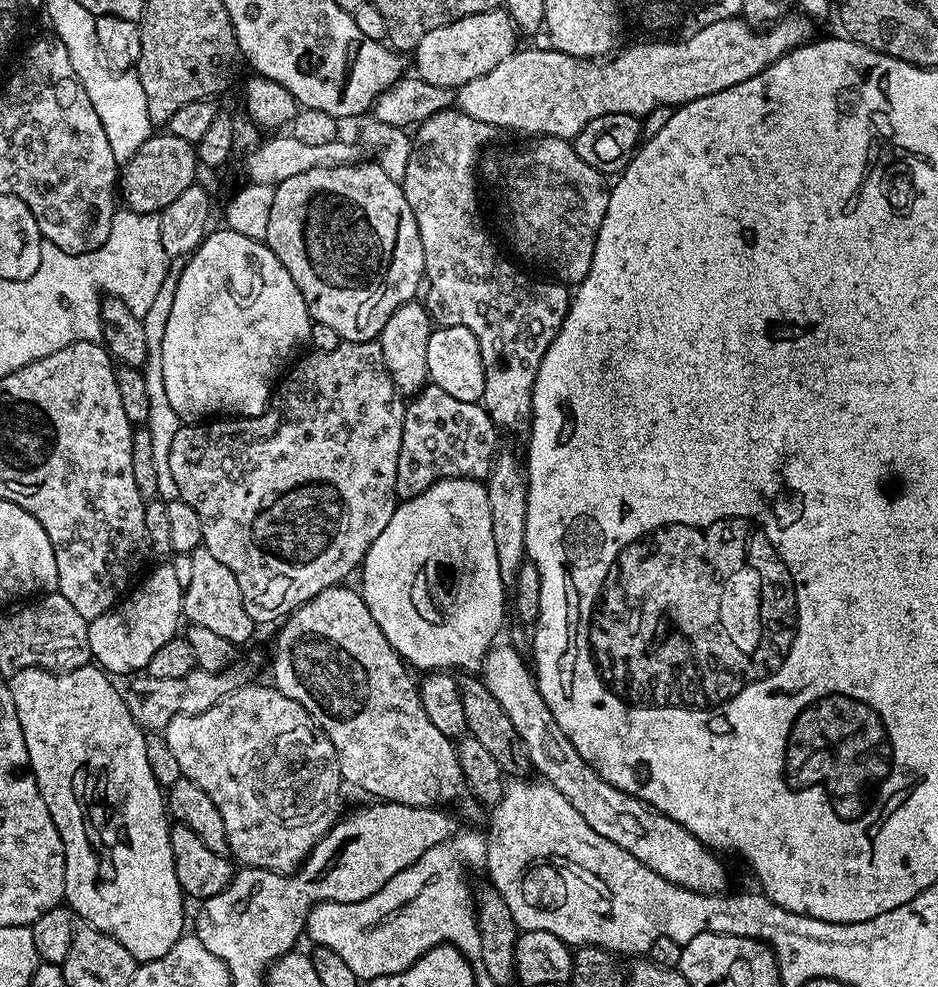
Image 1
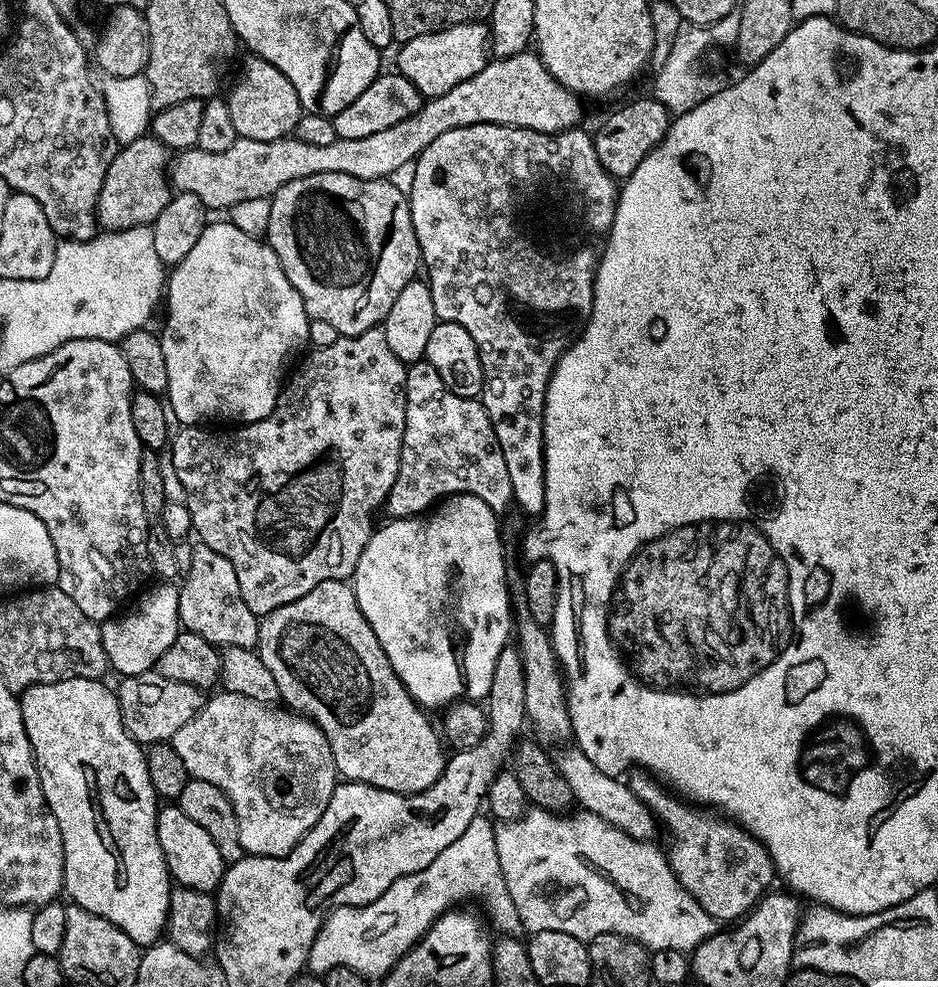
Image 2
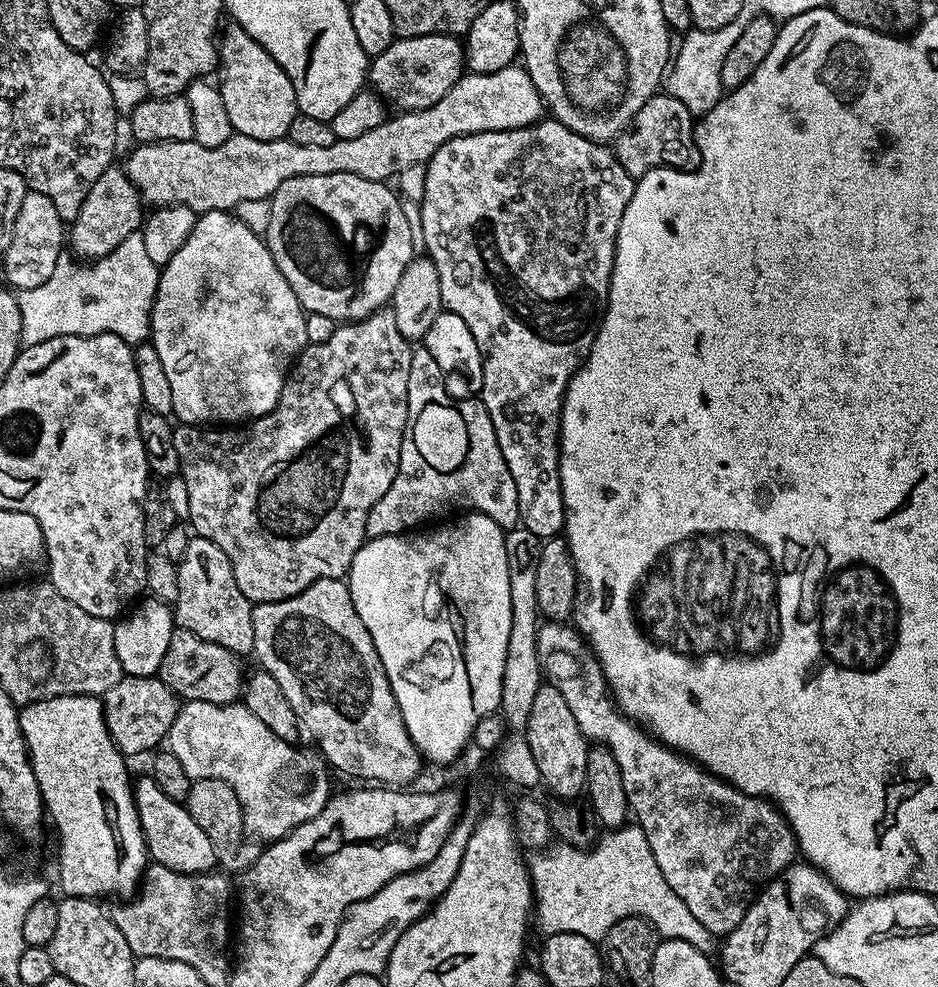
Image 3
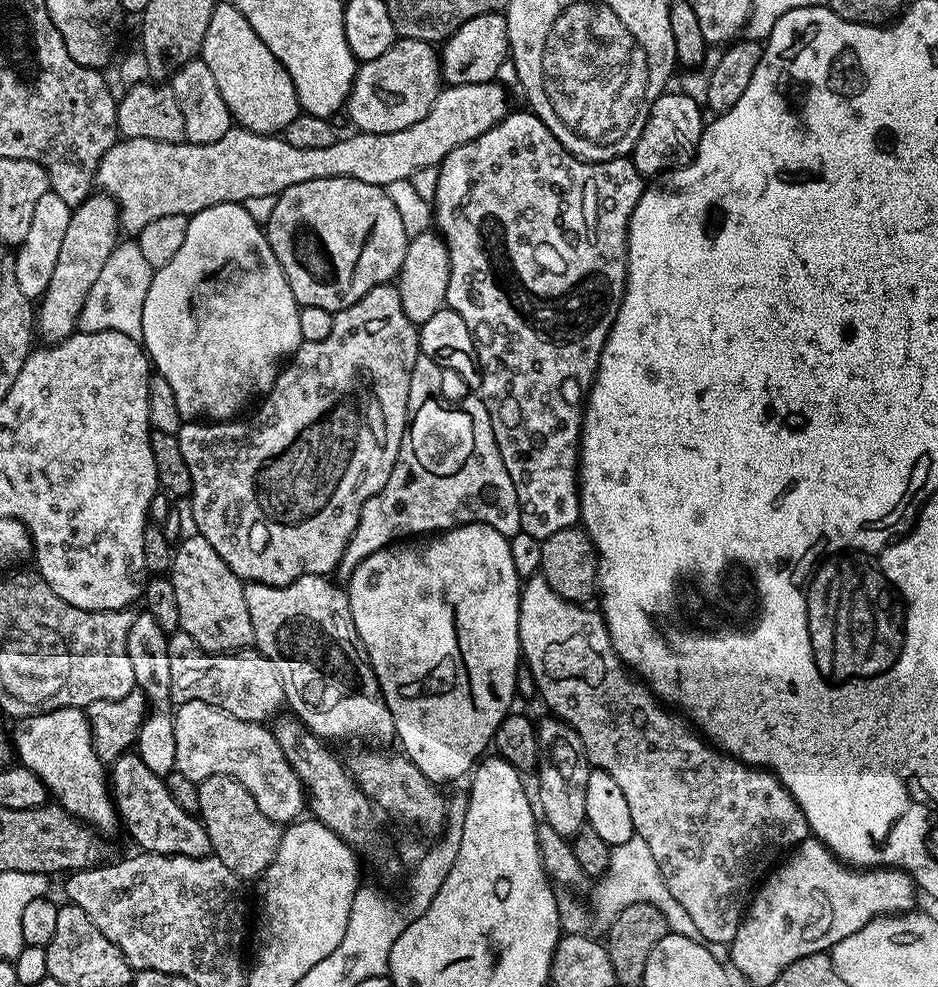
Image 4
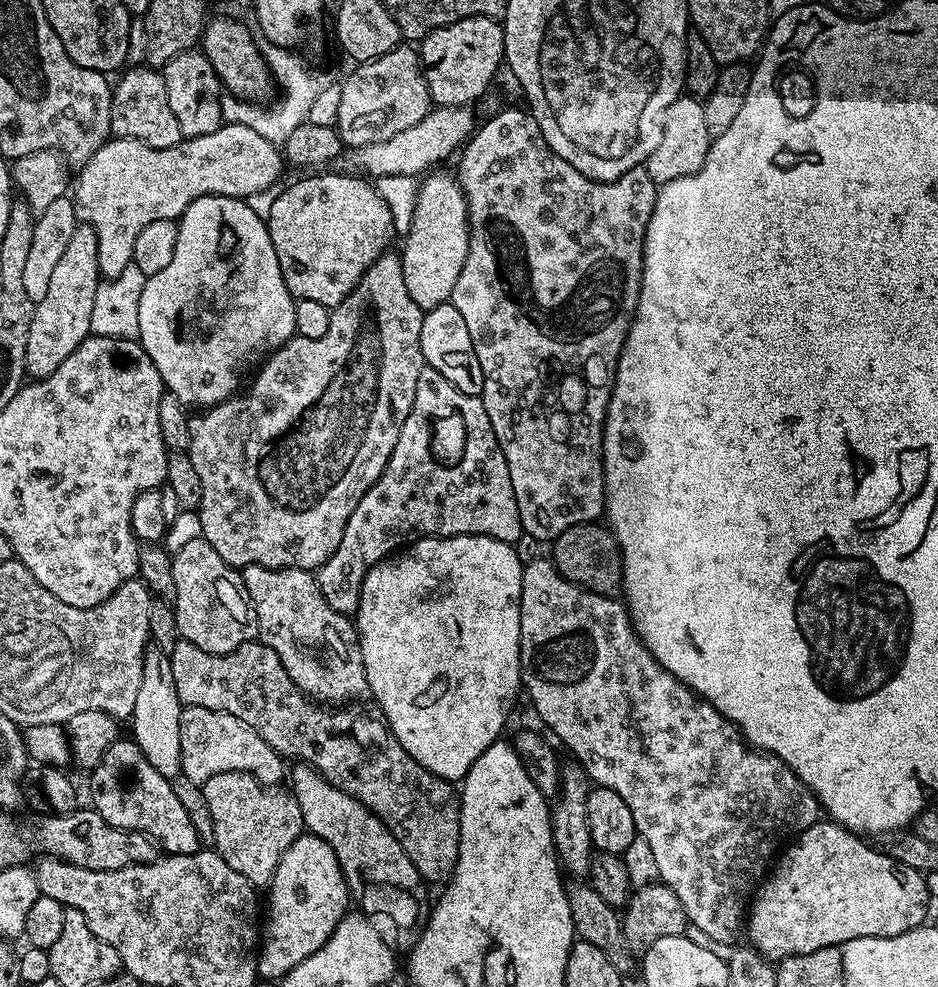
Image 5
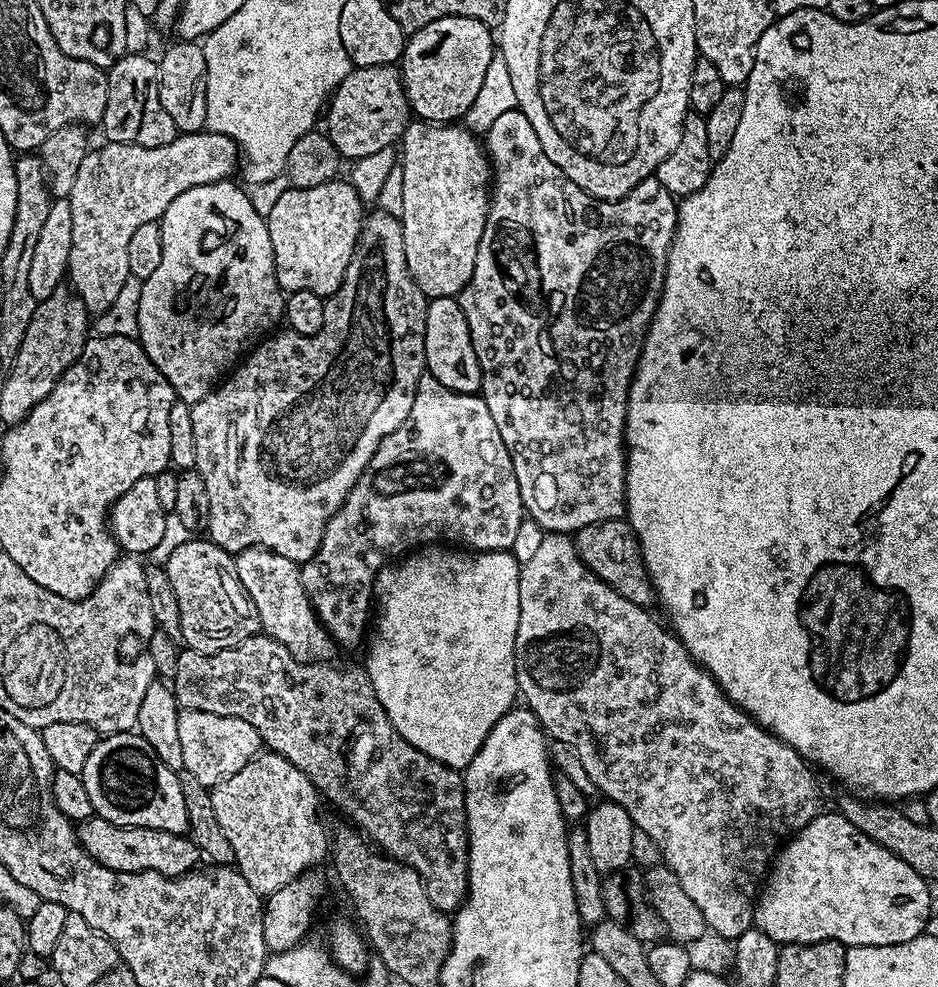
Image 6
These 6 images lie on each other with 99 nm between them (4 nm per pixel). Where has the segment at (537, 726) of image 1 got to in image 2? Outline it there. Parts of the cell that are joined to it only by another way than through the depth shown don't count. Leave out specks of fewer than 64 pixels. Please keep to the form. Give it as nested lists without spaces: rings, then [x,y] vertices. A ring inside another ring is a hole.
[[[568,746],[563,749],[564,753],[555,757],[556,769],[566,778],[566,782],[572,791],[572,799],[577,805],[581,804],[585,813],[594,815],[600,820],[605,820],[607,824],[613,824],[616,828],[621,828],[628,836],[635,837],[636,840],[648,840],[658,832],[658,824],[654,819],[652,811],[646,807],[632,792],[627,783],[623,784],[623,779],[611,776],[605,772],[600,772],[586,758],[586,754],[575,746]]]

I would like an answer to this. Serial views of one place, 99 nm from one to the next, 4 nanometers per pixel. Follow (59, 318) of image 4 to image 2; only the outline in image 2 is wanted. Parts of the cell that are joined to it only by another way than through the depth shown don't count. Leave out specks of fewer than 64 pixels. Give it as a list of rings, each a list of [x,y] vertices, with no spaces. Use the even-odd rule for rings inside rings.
[[[151,134],[140,136],[134,142],[123,145],[117,151],[106,178],[102,178],[102,190],[96,203],[96,223],[103,231],[117,232],[143,224],[151,225],[166,210],[174,189],[170,183],[170,149]]]

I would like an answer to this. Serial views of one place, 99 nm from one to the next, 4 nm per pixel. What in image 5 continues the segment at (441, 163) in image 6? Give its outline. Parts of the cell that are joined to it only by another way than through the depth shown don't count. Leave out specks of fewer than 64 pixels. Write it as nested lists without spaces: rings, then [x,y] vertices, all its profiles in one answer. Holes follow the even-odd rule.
[[[435,172],[419,181],[413,221],[402,240],[404,252],[399,253],[406,290],[425,310],[451,301],[454,282],[462,274],[468,253],[468,199],[455,175]]]

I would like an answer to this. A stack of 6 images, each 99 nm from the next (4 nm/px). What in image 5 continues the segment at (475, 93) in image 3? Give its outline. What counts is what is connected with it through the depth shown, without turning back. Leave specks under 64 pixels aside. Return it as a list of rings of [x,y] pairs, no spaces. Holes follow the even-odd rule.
[[[468,106],[433,107],[426,114],[426,118],[422,118],[422,122],[418,122],[418,126],[410,126],[410,130],[402,130],[402,134],[394,134],[394,138],[374,142],[370,146],[345,151],[342,156],[342,161],[344,160],[345,166],[348,167],[345,169],[355,169],[357,173],[367,174],[372,178],[384,175],[419,177],[436,166],[431,166],[431,164],[446,159],[452,151],[455,153],[472,135],[478,124],[478,120],[472,117],[472,111],[473,109]],[[241,124],[220,125],[214,134],[189,136],[179,144],[169,148],[151,148],[137,140],[109,139],[79,169],[80,177],[74,180],[74,203],[76,215],[87,227],[96,231],[96,261],[101,277],[111,278],[122,274],[122,270],[132,263],[134,238],[150,222],[176,220],[198,198],[203,196],[235,196],[247,198],[259,191],[273,187],[280,171],[286,167],[281,149],[249,126]]]

